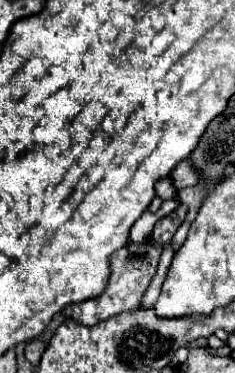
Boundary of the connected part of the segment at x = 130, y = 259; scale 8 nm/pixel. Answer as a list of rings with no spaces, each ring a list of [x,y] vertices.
[[[128,242],[128,248],[120,248],[116,254],[112,254],[114,258],[110,260],[110,276],[108,276],[108,284],[104,288],[104,292],[98,298],[90,298],[82,304],[74,304],[68,306],[64,310],[64,314],[84,326],[92,326],[100,320],[112,318],[120,312],[126,310],[136,310],[142,306],[142,296],[148,290],[148,284],[152,280],[152,276],[156,274],[156,266],[158,266],[158,258],[162,254],[162,246],[156,242],[142,242],[142,244],[134,244]]]

